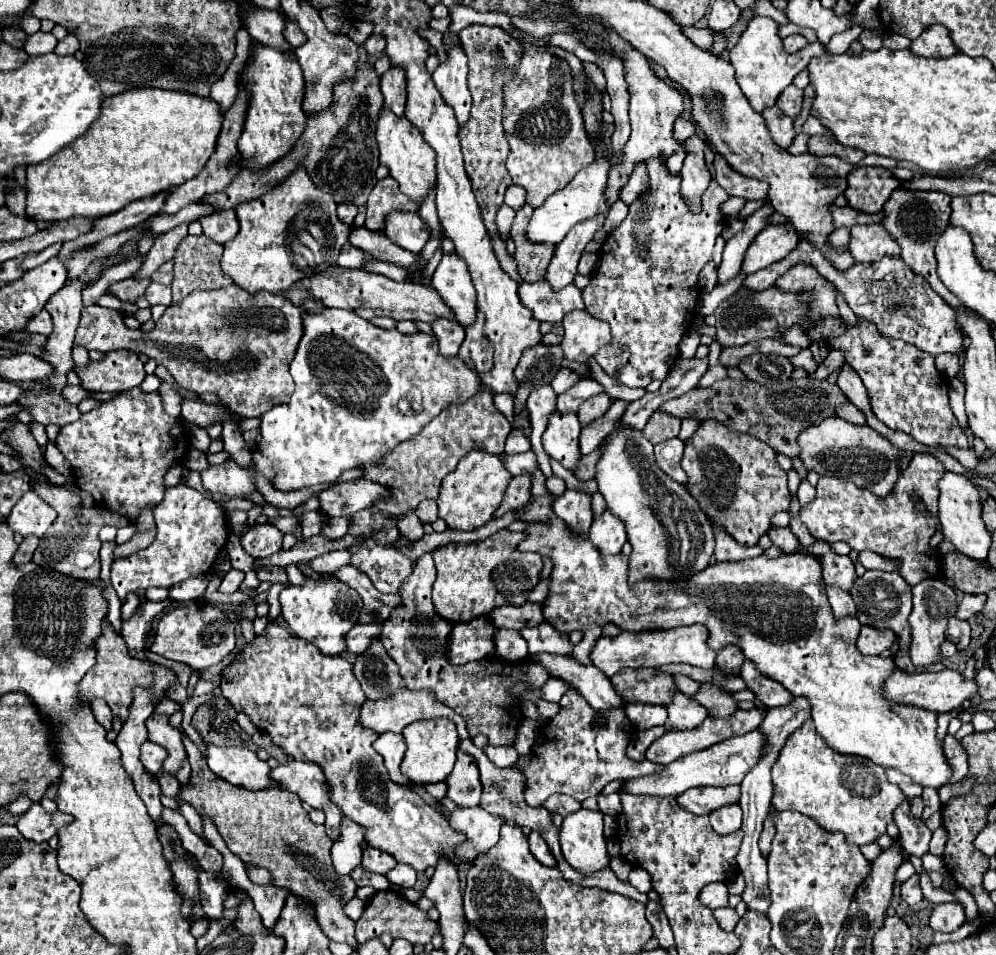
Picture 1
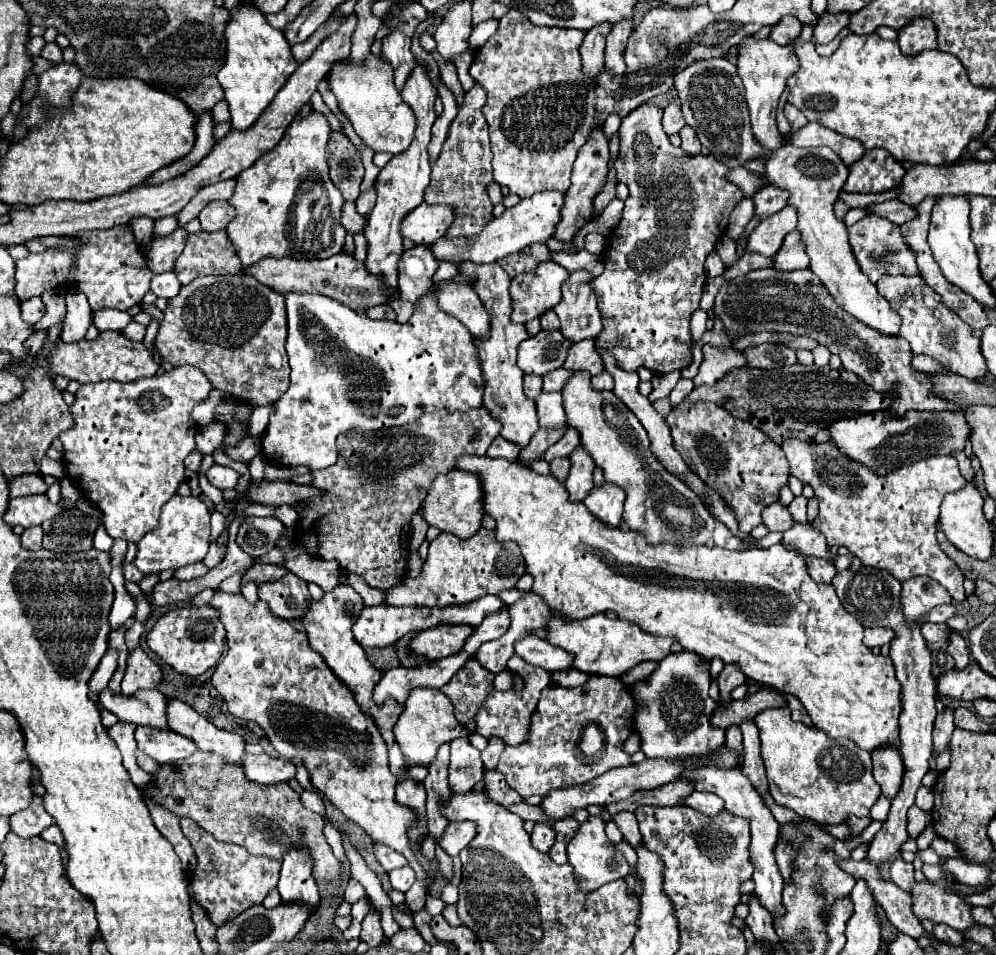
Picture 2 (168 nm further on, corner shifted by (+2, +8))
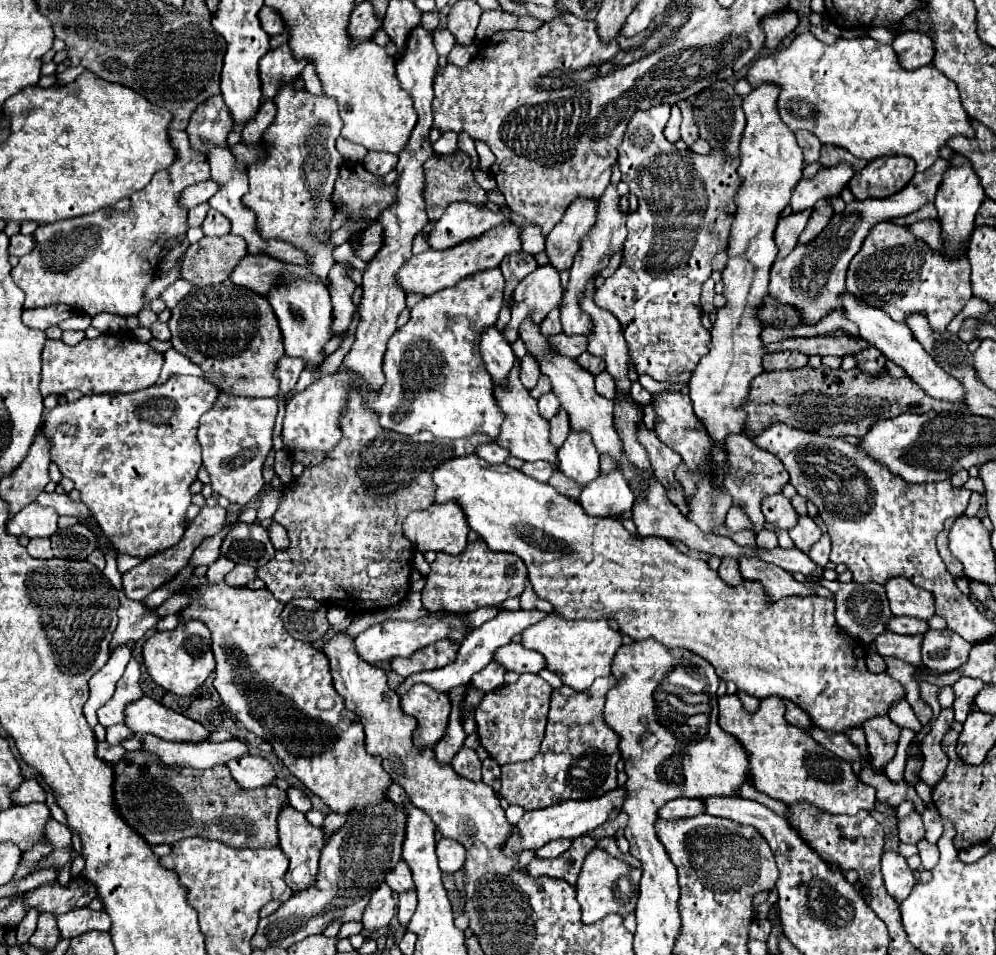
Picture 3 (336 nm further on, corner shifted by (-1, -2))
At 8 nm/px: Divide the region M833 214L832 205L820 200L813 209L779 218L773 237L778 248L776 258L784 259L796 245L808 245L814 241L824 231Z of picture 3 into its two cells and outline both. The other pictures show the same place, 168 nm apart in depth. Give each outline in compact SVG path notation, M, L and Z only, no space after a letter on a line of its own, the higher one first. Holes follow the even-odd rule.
M825 200L818 201L813 206L806 228L801 232L800 237L797 237L797 245L808 245L814 241L824 231L833 214L835 213L831 204L825 203Z
M813 209L803 210L778 219L773 237L778 248L776 256L778 260L787 257L792 249L796 248L797 237L800 237L801 232L806 228L812 211Z

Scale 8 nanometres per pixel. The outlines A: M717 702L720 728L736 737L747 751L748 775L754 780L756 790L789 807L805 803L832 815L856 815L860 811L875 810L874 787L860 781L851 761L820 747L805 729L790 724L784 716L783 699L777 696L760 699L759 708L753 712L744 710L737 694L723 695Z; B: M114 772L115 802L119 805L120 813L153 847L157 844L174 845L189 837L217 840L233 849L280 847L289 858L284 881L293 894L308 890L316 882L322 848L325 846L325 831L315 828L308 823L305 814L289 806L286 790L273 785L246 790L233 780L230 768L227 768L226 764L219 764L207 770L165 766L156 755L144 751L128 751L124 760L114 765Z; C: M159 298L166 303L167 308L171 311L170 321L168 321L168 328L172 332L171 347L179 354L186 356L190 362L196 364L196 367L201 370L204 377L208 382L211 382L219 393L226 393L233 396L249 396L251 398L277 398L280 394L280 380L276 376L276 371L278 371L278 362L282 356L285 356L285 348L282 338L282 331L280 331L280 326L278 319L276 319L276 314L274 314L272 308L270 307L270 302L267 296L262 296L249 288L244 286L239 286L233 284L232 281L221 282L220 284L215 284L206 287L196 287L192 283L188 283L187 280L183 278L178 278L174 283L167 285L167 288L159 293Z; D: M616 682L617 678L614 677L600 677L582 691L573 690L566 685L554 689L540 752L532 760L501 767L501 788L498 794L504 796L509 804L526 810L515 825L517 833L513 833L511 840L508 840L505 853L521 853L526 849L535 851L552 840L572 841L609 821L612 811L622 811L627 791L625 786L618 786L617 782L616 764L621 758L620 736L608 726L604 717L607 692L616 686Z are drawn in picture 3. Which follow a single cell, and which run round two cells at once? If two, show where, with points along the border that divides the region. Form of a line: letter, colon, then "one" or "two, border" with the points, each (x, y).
A: one
B: two, border (288, 804), (277, 819), (279, 846)
C: two, border (193, 286), (182, 299), (171, 311)
D: two, border (618, 786), (597, 796), (564, 799), (550, 806), (526, 811)

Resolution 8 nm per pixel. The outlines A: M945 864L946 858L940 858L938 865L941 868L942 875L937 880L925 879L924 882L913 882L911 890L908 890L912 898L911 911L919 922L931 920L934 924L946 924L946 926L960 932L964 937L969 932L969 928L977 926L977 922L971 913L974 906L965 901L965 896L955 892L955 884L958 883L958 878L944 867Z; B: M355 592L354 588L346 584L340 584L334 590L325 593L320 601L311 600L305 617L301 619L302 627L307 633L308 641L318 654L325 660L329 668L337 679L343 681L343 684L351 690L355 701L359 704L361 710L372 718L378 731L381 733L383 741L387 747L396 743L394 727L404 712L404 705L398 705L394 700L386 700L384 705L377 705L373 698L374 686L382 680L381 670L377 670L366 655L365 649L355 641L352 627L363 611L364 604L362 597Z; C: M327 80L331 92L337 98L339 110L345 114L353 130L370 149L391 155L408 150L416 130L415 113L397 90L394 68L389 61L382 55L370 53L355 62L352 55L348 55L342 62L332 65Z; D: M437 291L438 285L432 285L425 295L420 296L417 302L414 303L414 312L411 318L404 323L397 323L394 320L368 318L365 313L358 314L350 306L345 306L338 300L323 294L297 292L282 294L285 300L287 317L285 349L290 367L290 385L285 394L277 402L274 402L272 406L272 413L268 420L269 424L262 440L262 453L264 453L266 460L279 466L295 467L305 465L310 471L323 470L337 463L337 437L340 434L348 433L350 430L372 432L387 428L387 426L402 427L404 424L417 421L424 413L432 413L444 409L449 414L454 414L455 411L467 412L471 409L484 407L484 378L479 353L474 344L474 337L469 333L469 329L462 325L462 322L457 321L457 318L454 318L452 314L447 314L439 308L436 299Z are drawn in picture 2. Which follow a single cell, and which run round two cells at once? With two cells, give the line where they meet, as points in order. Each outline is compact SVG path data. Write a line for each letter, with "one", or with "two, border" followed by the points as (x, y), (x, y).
A: one
B: one
C: one
D: one

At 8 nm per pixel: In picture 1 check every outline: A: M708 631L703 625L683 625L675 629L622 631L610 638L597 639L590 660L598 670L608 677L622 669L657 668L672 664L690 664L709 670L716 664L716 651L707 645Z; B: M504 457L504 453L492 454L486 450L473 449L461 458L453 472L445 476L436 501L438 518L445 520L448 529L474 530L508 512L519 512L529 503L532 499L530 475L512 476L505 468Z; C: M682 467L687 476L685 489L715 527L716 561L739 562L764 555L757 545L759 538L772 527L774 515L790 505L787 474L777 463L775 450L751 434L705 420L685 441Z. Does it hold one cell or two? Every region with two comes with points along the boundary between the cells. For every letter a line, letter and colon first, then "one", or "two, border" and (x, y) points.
A: one
B: two, border (513, 476), (507, 483), (501, 501), (492, 514), (493, 518)
C: two, border (715, 528), (719, 528), (729, 534), (738, 543), (756, 545)

